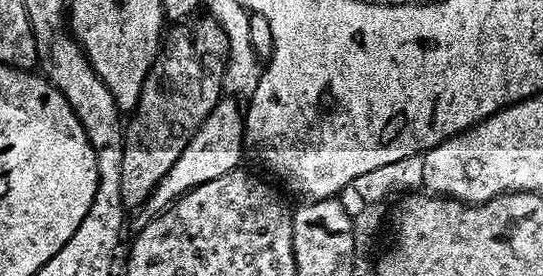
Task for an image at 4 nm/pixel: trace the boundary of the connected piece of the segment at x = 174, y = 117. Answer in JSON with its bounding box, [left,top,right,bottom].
[120,16,229,208]

